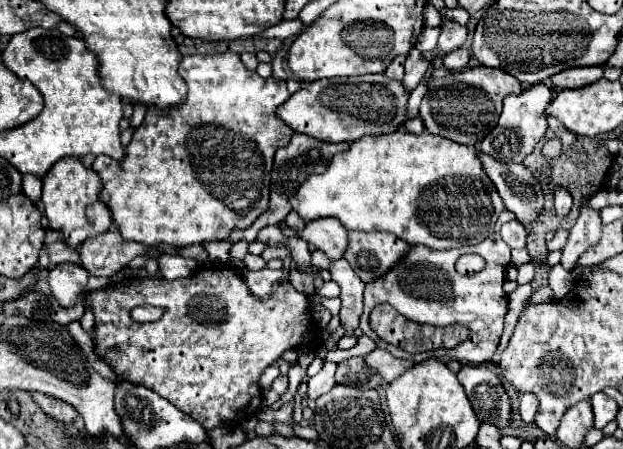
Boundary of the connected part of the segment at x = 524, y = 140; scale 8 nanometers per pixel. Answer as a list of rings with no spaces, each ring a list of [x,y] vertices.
[[[535,85],[525,89],[521,95],[507,95],[503,101],[503,113],[499,117],[497,127],[481,141],[481,151],[491,155],[501,163],[521,163],[539,143],[539,139],[547,131],[545,107],[551,101],[551,91],[545,85]]]

